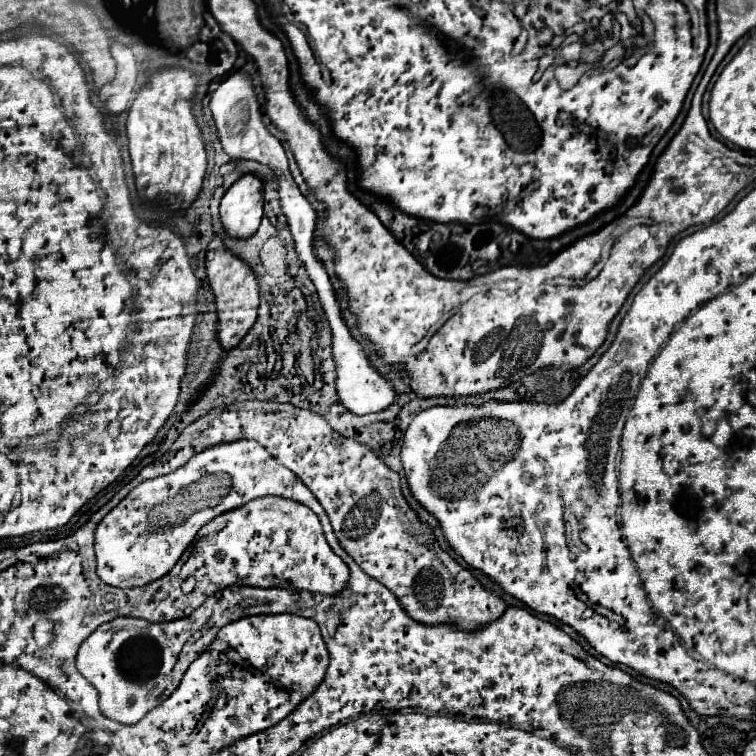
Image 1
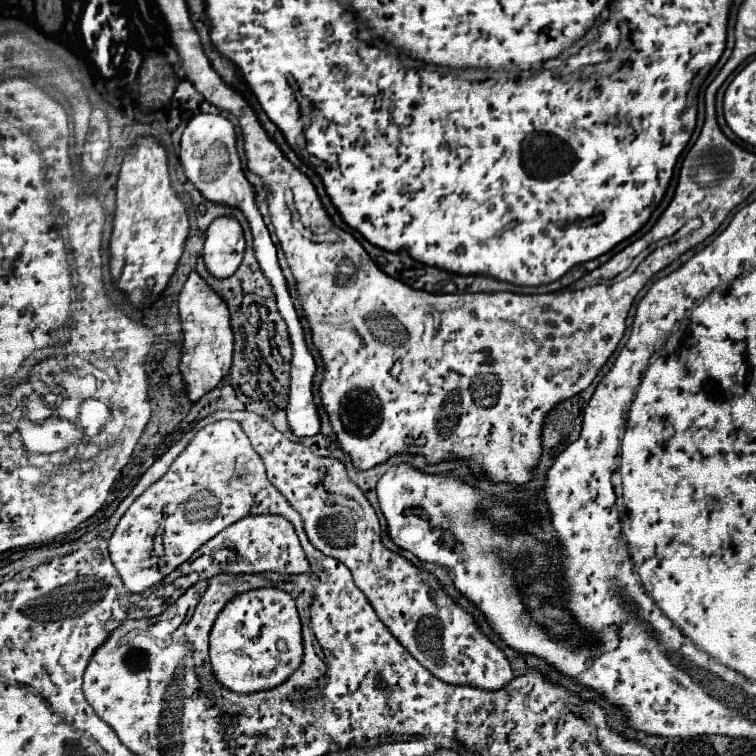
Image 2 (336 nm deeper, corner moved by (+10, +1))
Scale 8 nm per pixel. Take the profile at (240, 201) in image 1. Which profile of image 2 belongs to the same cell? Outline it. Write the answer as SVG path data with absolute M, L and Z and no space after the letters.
M217 218L207 230L207 240L203 248L205 268L219 280L235 274L243 260L245 238L239 222L235 218Z

